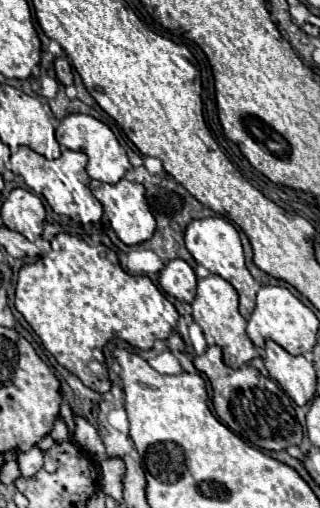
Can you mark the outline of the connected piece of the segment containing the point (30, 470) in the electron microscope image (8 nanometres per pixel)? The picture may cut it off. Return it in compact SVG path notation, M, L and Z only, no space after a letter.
M38 446L30 448L28 452L18 454L18 466L20 466L22 476L36 474L42 468L42 462L44 462L44 452Z

